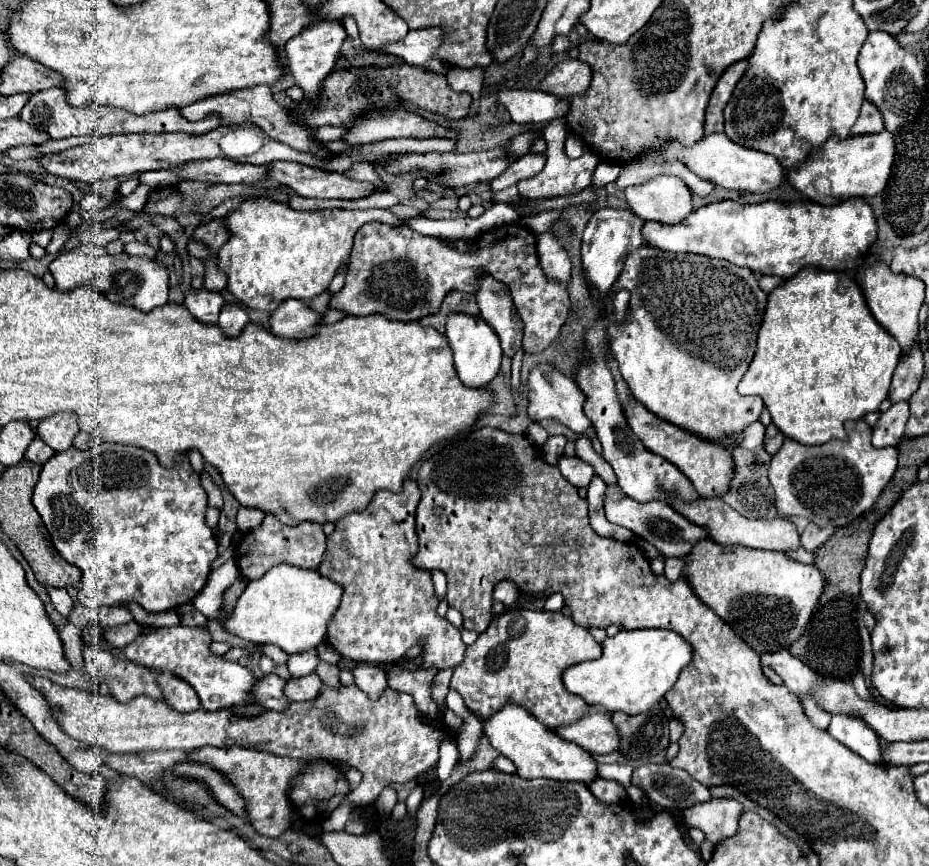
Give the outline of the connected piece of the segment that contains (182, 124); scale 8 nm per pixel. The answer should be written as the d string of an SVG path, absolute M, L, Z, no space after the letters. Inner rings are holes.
M60 87L32 93L26 107L20 113L20 119L24 119L34 129L48 133L52 139L64 139L70 135L92 135L92 133L94 135L112 135L112 133L128 135L128 133L178 133L178 131L184 131L184 133L202 135L220 125L218 117L188 121L180 115L178 107L166 107L162 111L152 111L152 113L144 113L144 115L136 115L136 113L130 113L124 109L114 109L114 107L102 107L96 103L88 103L86 107L72 107L66 103L64 91Z

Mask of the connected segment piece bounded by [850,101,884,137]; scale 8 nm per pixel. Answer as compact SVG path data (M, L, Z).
M864 101L862 111L860 111L860 117L854 123L850 135L852 137L856 137L856 135L870 135L870 133L880 133L882 129L884 129L882 115L876 113L876 107L870 101Z

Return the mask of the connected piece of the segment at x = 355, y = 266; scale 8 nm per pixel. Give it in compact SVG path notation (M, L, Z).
M370 221L364 223L354 237L346 285L340 293L332 295L330 307L346 311L348 315L380 313L396 321L418 321L436 313L450 291L476 295L480 273L488 273L510 289L514 307L524 323L524 351L542 353L564 325L570 301L566 287L544 275L536 245L538 237L534 231L518 223L480 233L474 239L476 253L464 253L446 245L438 237L420 235L406 225L392 227L380 221Z

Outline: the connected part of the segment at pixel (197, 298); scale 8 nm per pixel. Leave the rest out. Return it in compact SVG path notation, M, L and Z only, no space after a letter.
M190 289L184 297L184 305L190 309L190 313L202 321L202 323L216 323L218 321L218 313L224 305L224 297L216 291L208 291L208 289Z

